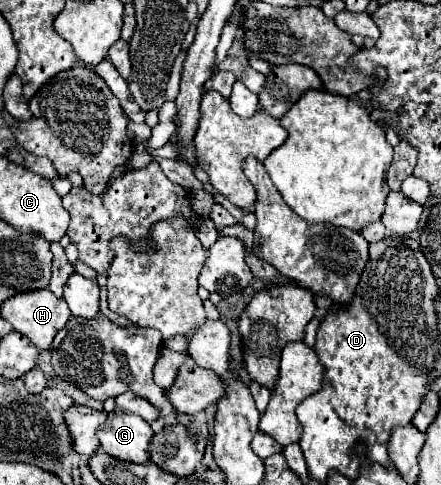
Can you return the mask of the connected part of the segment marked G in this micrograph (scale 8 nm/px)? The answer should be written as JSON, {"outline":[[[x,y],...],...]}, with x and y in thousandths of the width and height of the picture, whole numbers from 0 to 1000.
{"outline":[[[256,843],[234,876],[220,880],[220,901],[243,938],[274,951],[333,955],[333,922],[347,901],[347,885],[329,864],[306,852]]]}

